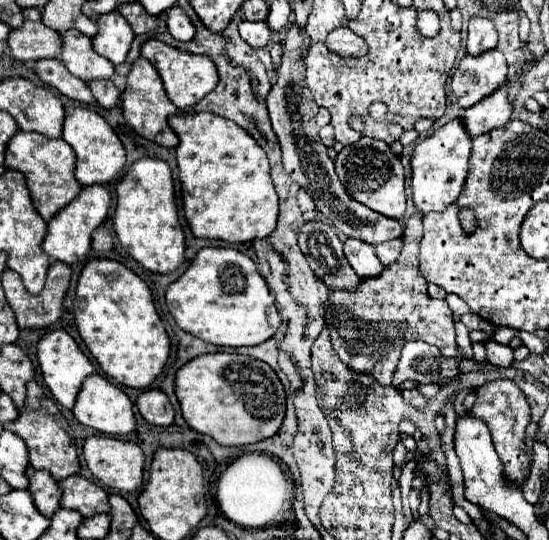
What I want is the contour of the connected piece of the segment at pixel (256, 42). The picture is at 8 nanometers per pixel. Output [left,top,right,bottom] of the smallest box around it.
[238,20,270,48]

